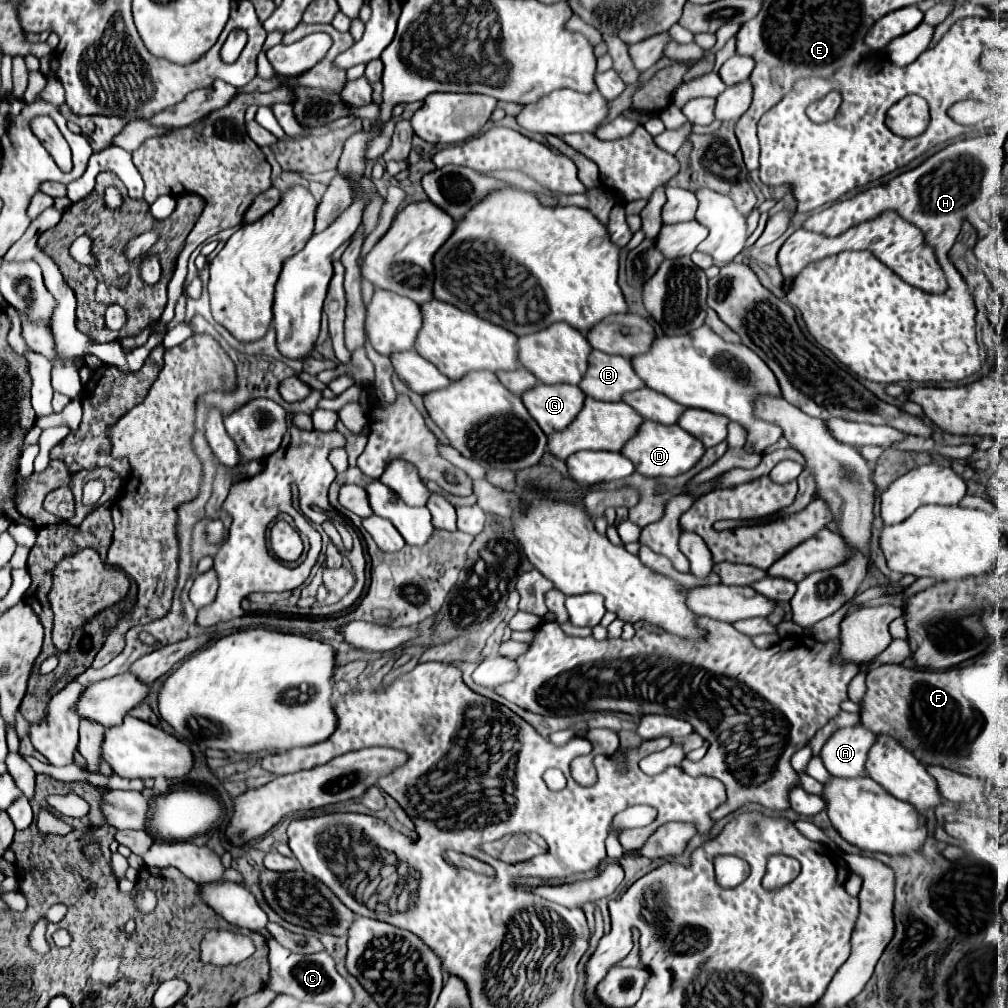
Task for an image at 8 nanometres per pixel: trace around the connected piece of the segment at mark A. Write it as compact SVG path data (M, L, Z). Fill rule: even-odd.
M854 725L836 731L820 751L824 767L836 777L864 777L868 749L874 743L874 735L864 725Z

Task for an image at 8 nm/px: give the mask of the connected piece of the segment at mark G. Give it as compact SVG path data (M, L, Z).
M540 383L538 389L528 389L520 399L528 405L528 413L536 417L540 429L550 437L574 421L584 405L584 397L586 395L574 385Z

